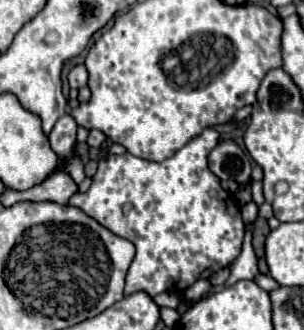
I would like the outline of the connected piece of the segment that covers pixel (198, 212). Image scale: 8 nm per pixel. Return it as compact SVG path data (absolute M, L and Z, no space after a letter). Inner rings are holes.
M205 129L201 135L193 137L185 147L181 147L173 157L161 161L161 163L155 163L155 161L147 161L147 159L141 159L141 157L135 157L131 153L123 153L123 155L103 155L99 159L99 167L97 167L97 173L93 175L93 183L89 187L87 193L75 193L71 199L69 199L69 205L81 209L83 213L87 213L89 217L93 217L97 223L101 223L103 227L107 227L113 235L117 237L123 237L123 239L129 239L135 247L137 247L137 253L135 253L135 259L127 271L127 283L125 283L125 295L131 295L131 293L137 293L137 291L147 291L151 297L163 293L163 291L185 291L187 287L191 287L195 281L199 279L209 279L213 275L213 271L217 269L223 269L223 267L229 267L237 255L241 253L241 243L243 243L243 235L245 235L245 225L243 225L243 219L241 219L241 209L239 209L239 203L233 195L229 195L221 183L219 183L219 177L213 175L209 171L209 165L207 165L207 157L209 153L213 151L213 147L217 147L219 143L219 131L215 129Z

